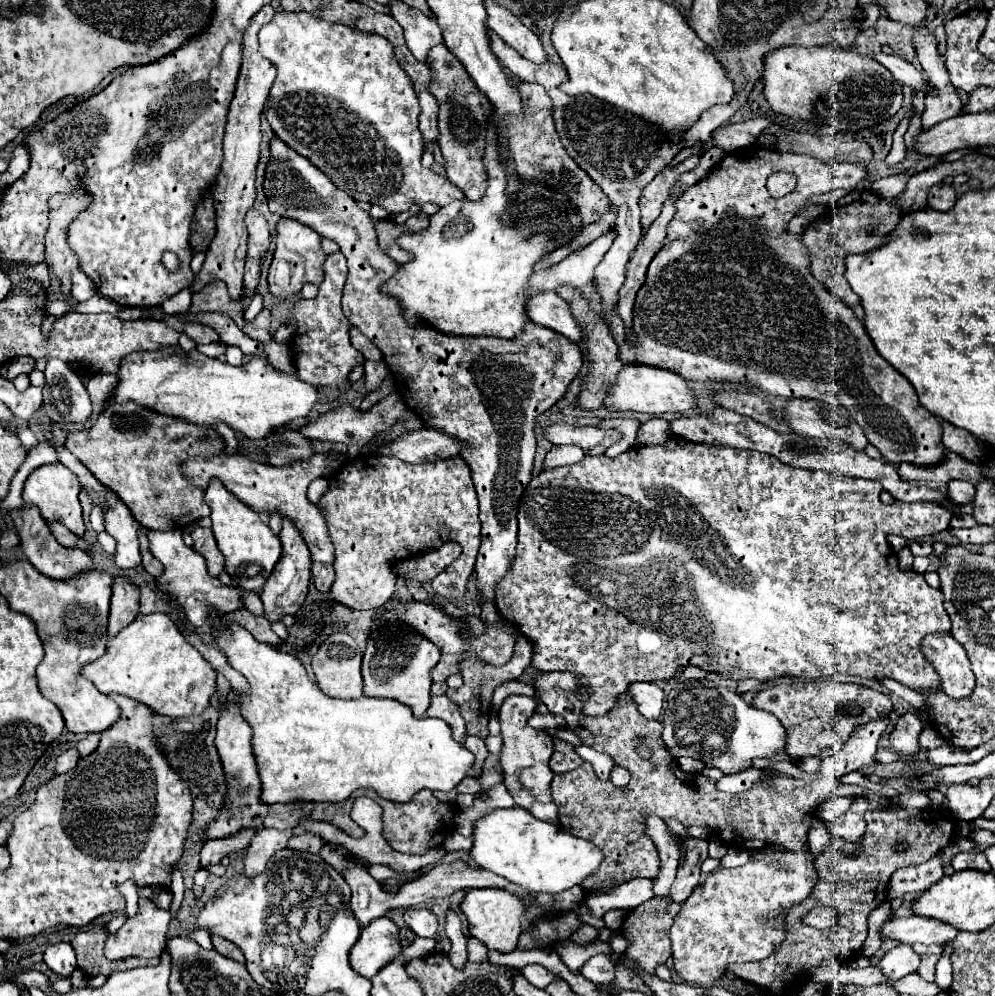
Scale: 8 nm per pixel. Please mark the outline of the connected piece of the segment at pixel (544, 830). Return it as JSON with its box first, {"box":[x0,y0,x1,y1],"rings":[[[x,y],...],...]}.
{"box":[469,806,603,894],"rings":[[[519,806],[495,808],[475,820],[469,856],[479,868],[491,870],[527,892],[547,894],[557,894],[581,884],[603,860],[603,852],[595,844],[565,832],[561,826],[535,820],[531,812]]]}

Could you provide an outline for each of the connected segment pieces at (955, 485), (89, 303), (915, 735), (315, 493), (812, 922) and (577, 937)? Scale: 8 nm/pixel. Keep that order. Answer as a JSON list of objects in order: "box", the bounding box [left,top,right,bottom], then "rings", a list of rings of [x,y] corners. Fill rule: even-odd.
[{"box":[947,480,975,504],"rings":[[[951,480],[947,482],[947,494],[957,504],[967,504],[975,498],[975,486],[967,484],[963,480]]]},{"box":[67,294,123,316],"rings":[[[95,294],[93,298],[89,298],[89,300],[85,300],[85,302],[79,302],[77,306],[73,306],[73,308],[69,308],[67,312],[81,312],[81,313],[95,313],[97,312],[107,312],[107,314],[113,314],[113,316],[117,316],[119,312],[121,312],[123,308],[121,306],[117,306],[113,300],[107,300],[107,298],[103,298],[103,296],[99,296],[99,294]]]},{"box":[889,712,923,758],"rings":[[[907,712],[895,724],[895,730],[891,732],[891,738],[889,738],[889,746],[903,758],[917,756],[921,730],[923,730],[923,724],[921,724],[919,716]]]},{"box":[307,478,328,503],"rings":[[[318,478],[311,482],[307,490],[307,498],[310,502],[317,503],[328,489],[328,480]]]},{"box":[803,908,837,928],"rings":[[[819,908],[819,910],[811,910],[807,916],[803,916],[803,922],[815,928],[827,928],[837,924],[837,914],[833,908]]]},{"box":[570,925,599,945],"rings":[[[584,925],[574,932],[570,939],[579,945],[585,945],[589,942],[594,941],[599,936],[599,931],[588,925]]]}]

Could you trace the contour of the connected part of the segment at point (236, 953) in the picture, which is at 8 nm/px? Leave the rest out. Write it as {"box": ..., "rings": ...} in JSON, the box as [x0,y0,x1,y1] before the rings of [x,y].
{"box":[211,936,245,964],"rings":[[[211,936],[211,940],[213,940],[213,946],[215,946],[215,950],[217,950],[219,954],[223,954],[223,956],[235,960],[235,962],[245,964],[245,956],[243,956],[243,950],[241,950],[239,946],[235,946],[235,944],[219,938],[219,936]]]}

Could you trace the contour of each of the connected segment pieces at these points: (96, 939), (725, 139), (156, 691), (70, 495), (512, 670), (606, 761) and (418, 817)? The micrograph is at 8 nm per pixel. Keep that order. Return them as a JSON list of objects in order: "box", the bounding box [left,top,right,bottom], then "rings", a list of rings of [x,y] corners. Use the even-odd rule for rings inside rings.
[{"box":[71,924,157,976],"rings":[[[97,924],[85,932],[77,932],[71,946],[77,954],[77,966],[87,974],[87,976],[97,976],[97,974],[111,974],[119,970],[129,970],[137,966],[155,966],[157,960],[137,960],[137,958],[127,958],[127,960],[107,960],[103,956],[101,948],[101,934],[109,934],[105,924]]]},{"box":[713,118,773,152],"rings":[[[751,118],[747,122],[739,122],[739,124],[731,124],[729,128],[717,128],[713,132],[717,146],[725,148],[727,152],[737,150],[737,148],[745,148],[757,142],[757,138],[771,126],[773,122],[769,118]]]},{"box":[83,612,215,718],"rings":[[[163,612],[139,614],[135,622],[117,634],[117,638],[109,640],[103,658],[83,668],[83,676],[103,694],[125,694],[169,718],[191,718],[201,714],[215,694],[215,670],[185,640],[169,614]]]},{"box":[23,462,85,536],"rings":[[[53,462],[53,464],[45,464],[45,466],[39,466],[37,470],[33,470],[25,482],[25,488],[23,488],[23,504],[25,506],[37,506],[41,516],[45,520],[57,520],[61,524],[65,524],[73,534],[77,536],[83,536],[85,532],[85,526],[83,526],[83,518],[81,518],[81,504],[79,504],[79,478],[69,470],[65,468],[63,464],[59,462]]]},{"box":[445,634,531,736],"rings":[[[519,634],[517,636],[517,646],[515,646],[515,656],[501,668],[493,668],[493,666],[487,666],[479,660],[475,660],[475,656],[467,656],[463,658],[461,662],[461,674],[463,674],[463,686],[457,688],[457,690],[447,690],[445,694],[455,702],[459,704],[461,708],[461,714],[467,722],[467,734],[479,734],[479,736],[489,736],[487,732],[487,718],[489,718],[489,710],[491,710],[491,698],[493,698],[493,692],[497,686],[509,682],[509,680],[519,680],[523,670],[529,666],[531,662],[531,644],[529,640]]]},{"box":[573,745,614,781],"rings":[[[585,745],[573,746],[573,748],[575,748],[575,752],[580,755],[584,761],[592,764],[599,779],[603,781],[609,780],[611,769],[614,766],[609,755],[597,752],[593,750],[593,748]]]},{"box":[381,792,453,854],"rings":[[[419,792],[409,802],[399,804],[391,800],[381,800],[383,808],[383,838],[391,848],[407,854],[425,854],[427,850],[441,846],[445,836],[451,834],[453,824],[447,824],[447,816],[453,816],[453,810],[439,802],[433,792]]]}]

